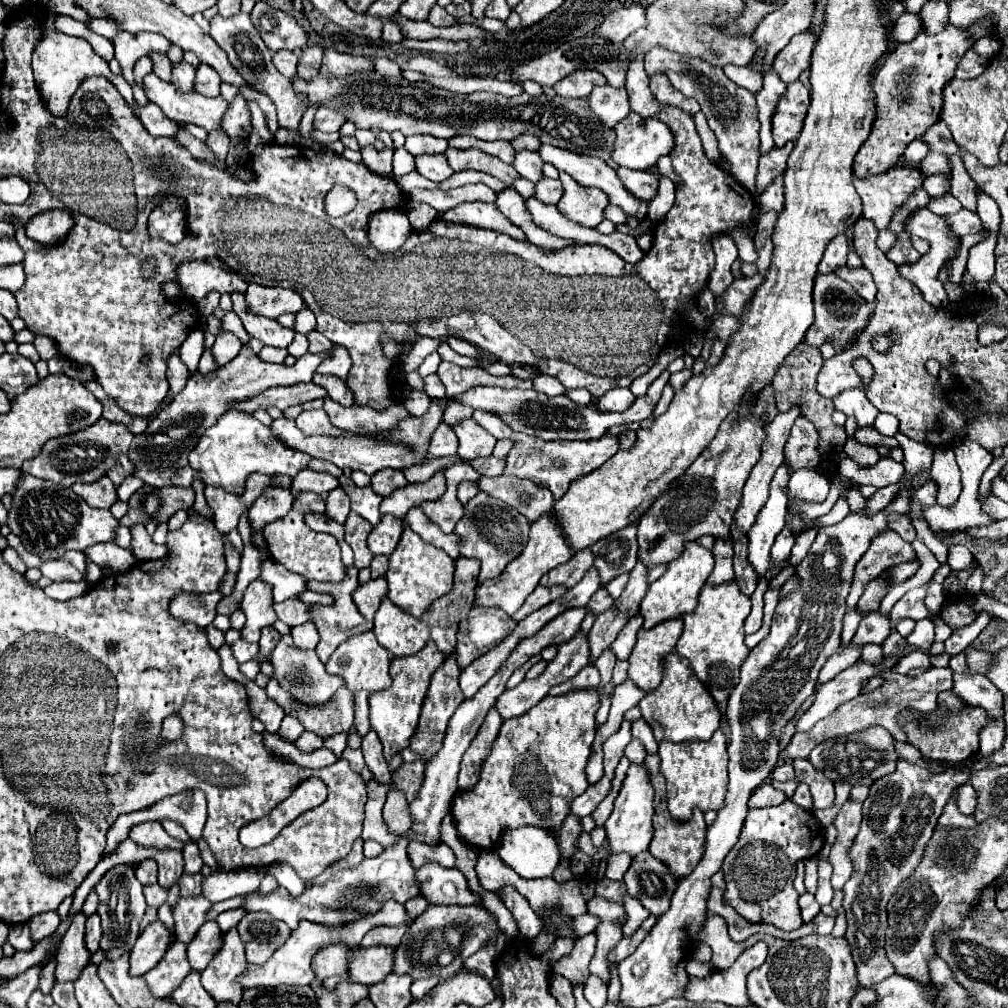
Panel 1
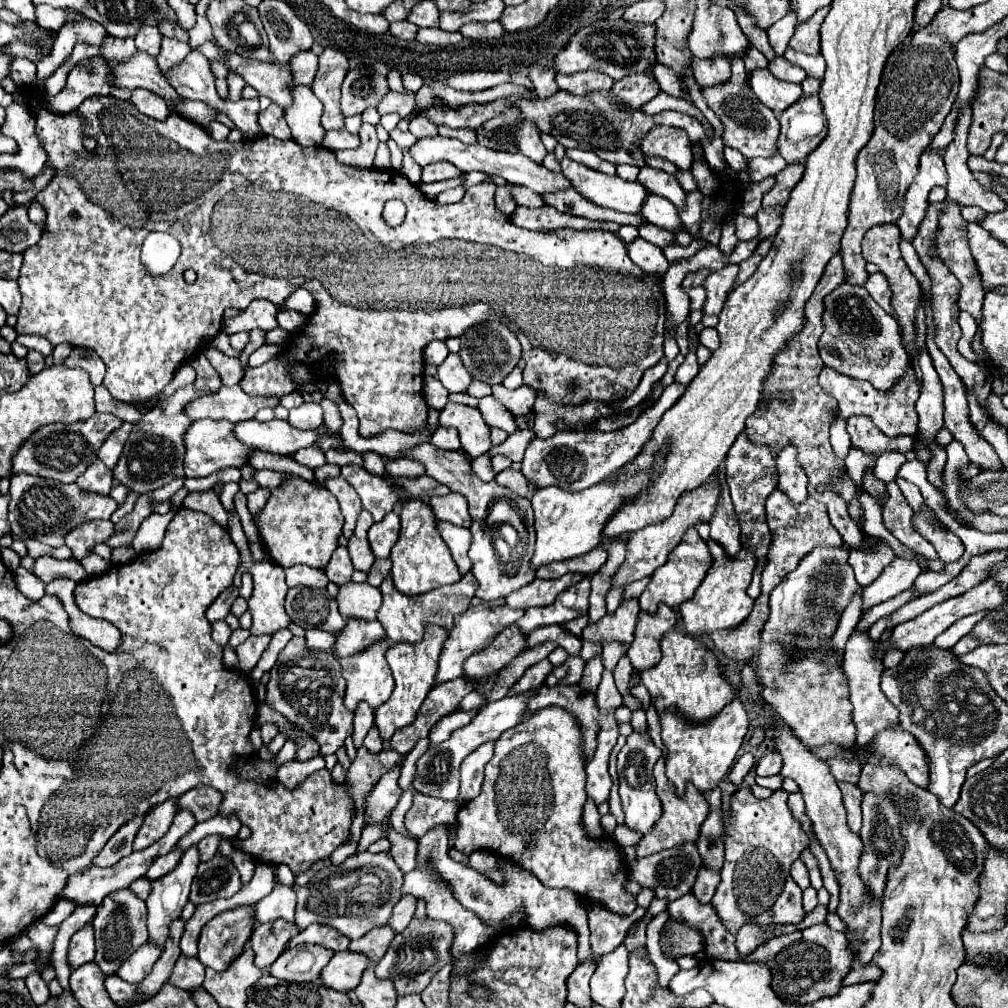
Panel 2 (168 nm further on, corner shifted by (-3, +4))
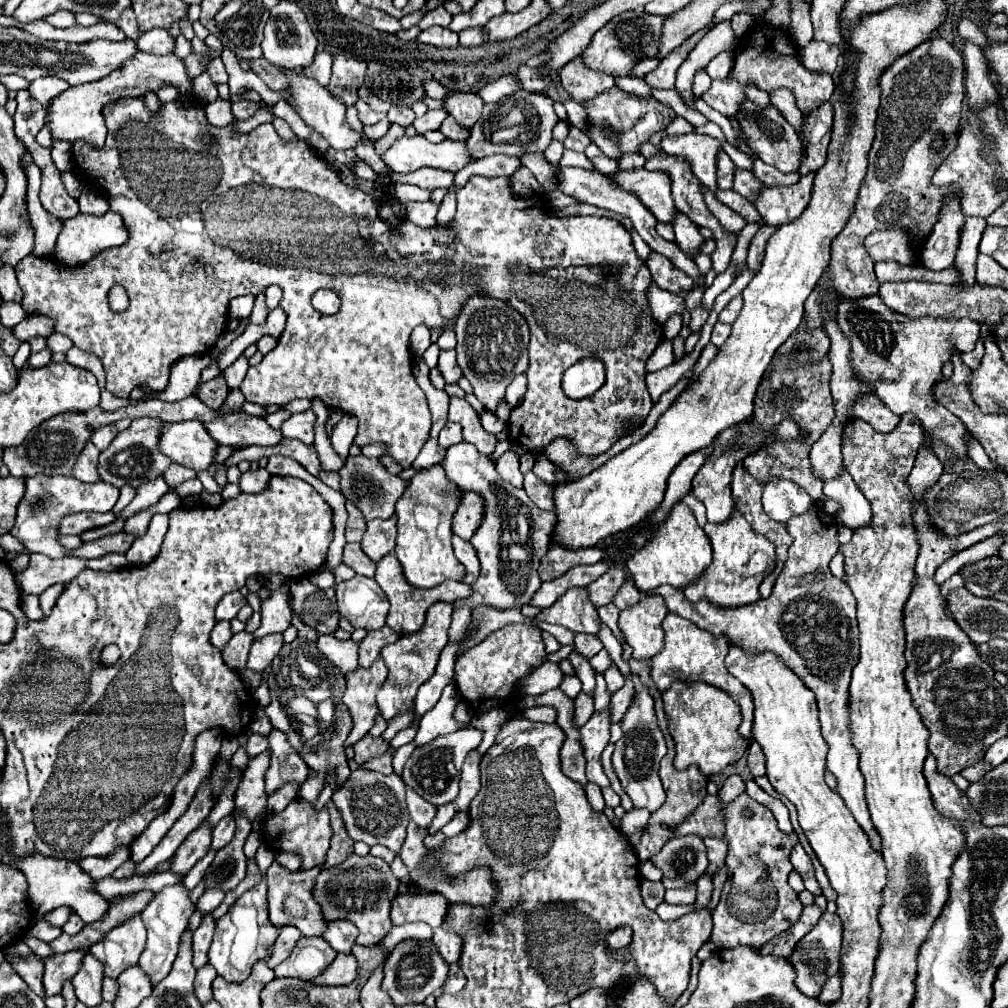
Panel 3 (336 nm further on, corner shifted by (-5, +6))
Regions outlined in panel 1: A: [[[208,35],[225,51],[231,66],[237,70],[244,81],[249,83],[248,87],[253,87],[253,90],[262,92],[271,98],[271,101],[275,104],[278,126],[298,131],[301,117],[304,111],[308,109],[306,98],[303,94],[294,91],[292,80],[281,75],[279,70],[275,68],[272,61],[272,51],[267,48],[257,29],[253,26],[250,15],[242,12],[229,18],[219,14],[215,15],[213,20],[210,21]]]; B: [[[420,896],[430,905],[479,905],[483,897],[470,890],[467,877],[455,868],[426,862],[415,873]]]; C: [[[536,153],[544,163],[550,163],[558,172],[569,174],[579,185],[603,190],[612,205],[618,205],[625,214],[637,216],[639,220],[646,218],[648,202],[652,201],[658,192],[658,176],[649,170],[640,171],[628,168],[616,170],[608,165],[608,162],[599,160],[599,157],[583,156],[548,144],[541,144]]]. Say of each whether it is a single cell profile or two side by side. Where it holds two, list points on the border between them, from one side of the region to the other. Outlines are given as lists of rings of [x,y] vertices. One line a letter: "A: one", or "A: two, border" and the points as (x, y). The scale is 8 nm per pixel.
A: one
B: one
C: two, border (616, 170), (616, 177), (624, 187), (633, 196), (647, 202)

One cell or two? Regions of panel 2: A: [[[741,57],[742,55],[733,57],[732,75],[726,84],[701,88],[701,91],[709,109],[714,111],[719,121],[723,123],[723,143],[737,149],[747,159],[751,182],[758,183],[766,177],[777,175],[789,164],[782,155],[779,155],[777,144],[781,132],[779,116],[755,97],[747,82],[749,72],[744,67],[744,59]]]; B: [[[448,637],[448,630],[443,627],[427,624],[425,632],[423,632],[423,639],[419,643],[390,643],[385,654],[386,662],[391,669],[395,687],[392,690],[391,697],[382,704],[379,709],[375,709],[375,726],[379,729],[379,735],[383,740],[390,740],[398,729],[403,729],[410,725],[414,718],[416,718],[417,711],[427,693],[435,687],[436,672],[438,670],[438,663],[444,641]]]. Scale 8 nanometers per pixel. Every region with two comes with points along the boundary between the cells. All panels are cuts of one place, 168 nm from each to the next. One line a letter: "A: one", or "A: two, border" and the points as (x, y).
A: two, border (778, 152), (776, 151), (767, 157), (752, 157), (748, 161)
B: one

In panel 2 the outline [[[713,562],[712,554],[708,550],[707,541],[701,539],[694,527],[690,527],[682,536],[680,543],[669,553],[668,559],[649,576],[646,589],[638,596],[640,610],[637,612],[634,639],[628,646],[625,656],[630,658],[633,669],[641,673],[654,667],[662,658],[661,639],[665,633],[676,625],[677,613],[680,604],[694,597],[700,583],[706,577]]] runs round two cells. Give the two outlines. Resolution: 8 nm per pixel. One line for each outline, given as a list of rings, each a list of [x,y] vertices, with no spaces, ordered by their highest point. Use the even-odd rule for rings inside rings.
[[[690,527],[682,536],[680,543],[669,553],[668,559],[649,576],[646,589],[638,596],[640,610],[645,613],[657,612],[661,604],[678,609],[680,604],[694,597],[700,583],[706,577],[713,562],[712,554],[708,550],[707,541],[701,539],[694,527]]]
[[[661,604],[657,612],[637,612],[634,639],[625,656],[630,658],[633,669],[641,673],[654,667],[662,658],[661,639],[676,625],[677,613],[669,605]]]

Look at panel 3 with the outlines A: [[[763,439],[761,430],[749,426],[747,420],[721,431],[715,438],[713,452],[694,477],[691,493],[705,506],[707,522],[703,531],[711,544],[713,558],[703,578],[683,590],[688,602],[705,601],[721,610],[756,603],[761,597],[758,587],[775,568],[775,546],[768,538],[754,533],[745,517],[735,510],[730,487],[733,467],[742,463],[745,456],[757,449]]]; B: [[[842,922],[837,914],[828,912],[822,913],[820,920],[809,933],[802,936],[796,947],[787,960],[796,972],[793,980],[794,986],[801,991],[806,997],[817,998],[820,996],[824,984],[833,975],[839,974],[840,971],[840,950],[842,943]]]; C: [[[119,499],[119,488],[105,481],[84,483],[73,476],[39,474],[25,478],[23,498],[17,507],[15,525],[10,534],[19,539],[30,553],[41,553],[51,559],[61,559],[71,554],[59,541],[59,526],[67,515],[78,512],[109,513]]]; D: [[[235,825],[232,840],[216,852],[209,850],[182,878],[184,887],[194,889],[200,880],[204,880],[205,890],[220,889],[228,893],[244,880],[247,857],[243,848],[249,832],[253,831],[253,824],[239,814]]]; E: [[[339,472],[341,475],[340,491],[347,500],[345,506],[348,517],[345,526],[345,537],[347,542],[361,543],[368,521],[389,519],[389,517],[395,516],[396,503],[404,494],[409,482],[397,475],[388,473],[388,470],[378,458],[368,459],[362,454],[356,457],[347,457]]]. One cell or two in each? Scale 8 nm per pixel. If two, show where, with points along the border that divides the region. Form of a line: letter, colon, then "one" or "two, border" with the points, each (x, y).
A: two, border (735, 510), (725, 522), (718, 524), (706, 522)
B: one
C: one
D: two, border (216, 852), (204, 871), (203, 879)
E: two, border (347, 500), (363, 514), (366, 522)

